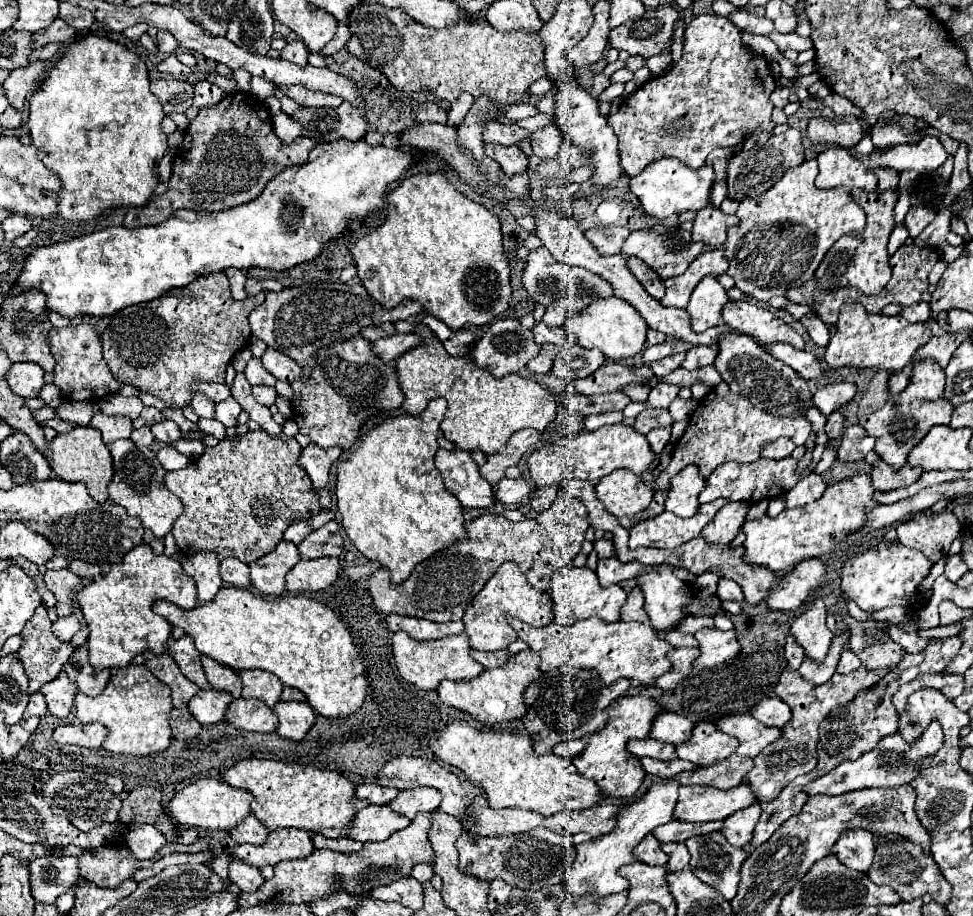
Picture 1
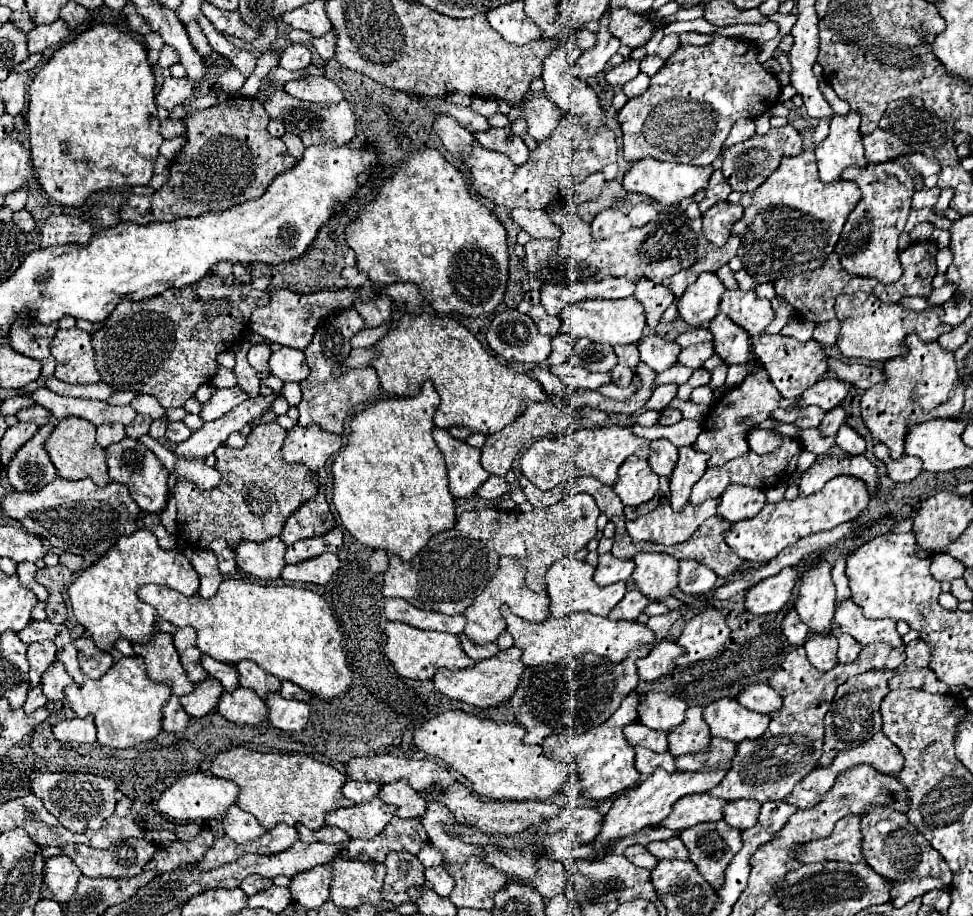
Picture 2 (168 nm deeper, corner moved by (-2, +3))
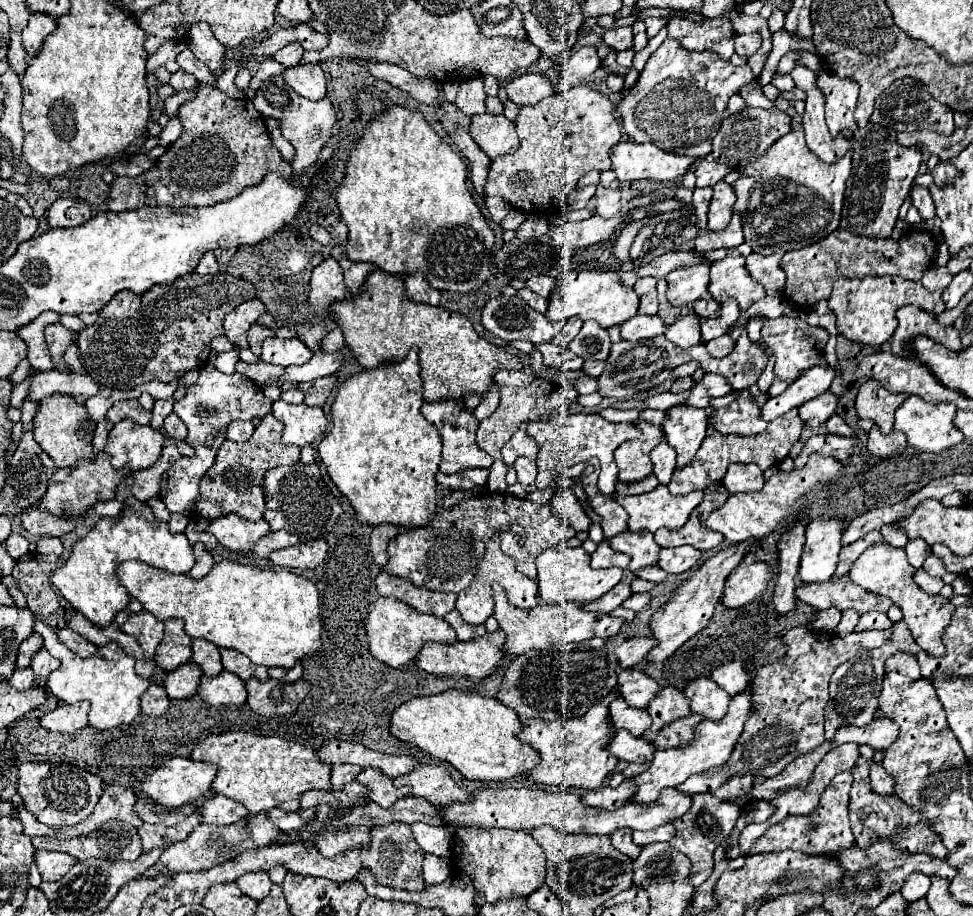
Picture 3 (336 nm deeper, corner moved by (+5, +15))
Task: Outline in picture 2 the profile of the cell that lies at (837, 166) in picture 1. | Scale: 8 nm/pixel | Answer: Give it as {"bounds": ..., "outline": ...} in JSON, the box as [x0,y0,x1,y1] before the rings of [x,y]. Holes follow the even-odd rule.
{"bounds":[816,112,864,184],"outline":[[[848,112],[846,116],[832,116],[830,134],[816,146],[816,162],[820,170],[820,180],[830,184],[840,180],[844,168],[858,164],[864,168],[864,148],[860,142],[860,116],[856,112]]]}

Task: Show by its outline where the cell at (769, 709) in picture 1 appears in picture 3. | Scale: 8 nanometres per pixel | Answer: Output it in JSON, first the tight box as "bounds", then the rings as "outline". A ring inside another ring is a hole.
{"bounds":[711,660,749,696],"outline":[[[731,660],[731,662],[725,662],[721,666],[717,666],[711,674],[713,682],[719,684],[729,696],[735,696],[737,692],[741,692],[747,684],[749,684],[749,674],[745,672],[743,668],[743,662],[737,662],[737,660]]]}

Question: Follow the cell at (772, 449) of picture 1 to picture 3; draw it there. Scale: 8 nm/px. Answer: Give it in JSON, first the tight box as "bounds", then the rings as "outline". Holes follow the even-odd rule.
{"bounds":[709,390,767,436],"outline":[[[741,390],[731,404],[713,410],[709,414],[709,420],[717,432],[721,430],[723,434],[733,432],[749,436],[749,434],[759,434],[767,428],[767,424],[759,418],[759,410],[761,406],[749,396],[749,392]]]}

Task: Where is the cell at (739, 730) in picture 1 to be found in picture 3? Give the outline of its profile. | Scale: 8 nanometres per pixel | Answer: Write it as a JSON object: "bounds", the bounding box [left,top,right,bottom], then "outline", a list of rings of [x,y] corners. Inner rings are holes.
{"bounds":[683,678,729,720],"outline":[[[699,678],[689,682],[683,694],[691,700],[689,702],[691,712],[701,714],[703,718],[721,720],[727,714],[729,696],[721,688],[717,688],[717,684],[709,678]]]}

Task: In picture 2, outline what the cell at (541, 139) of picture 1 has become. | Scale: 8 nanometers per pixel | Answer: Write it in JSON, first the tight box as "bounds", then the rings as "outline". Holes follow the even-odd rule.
{"bounds":[524,96,560,144],"outline":[[[532,96],[524,104],[524,110],[526,110],[524,118],[528,122],[528,134],[534,136],[538,144],[542,144],[542,140],[548,140],[548,136],[560,122],[558,108],[544,96]]]}

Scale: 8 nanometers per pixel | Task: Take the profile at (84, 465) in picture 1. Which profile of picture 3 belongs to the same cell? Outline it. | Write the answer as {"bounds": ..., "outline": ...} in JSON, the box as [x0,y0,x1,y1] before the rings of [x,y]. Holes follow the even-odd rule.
{"bounds":[33,394,97,468],"outline":[[[53,394],[45,400],[41,400],[39,410],[33,418],[35,440],[53,458],[57,468],[73,466],[79,460],[93,460],[95,458],[93,444],[91,444],[95,426],[97,424],[91,422],[87,408],[83,404],[77,404],[73,396],[65,396],[65,394]]]}

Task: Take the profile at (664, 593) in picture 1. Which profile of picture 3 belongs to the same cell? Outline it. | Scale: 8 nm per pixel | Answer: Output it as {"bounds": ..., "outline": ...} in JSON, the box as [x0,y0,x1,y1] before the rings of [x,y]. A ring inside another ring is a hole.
{"bounds":[607,530,661,572],"outline":[[[631,530],[619,532],[617,536],[609,538],[607,544],[613,546],[617,552],[623,552],[623,554],[631,556],[631,564],[629,564],[631,572],[637,572],[643,566],[655,564],[657,552],[661,550],[655,544],[653,534],[645,532],[645,530],[639,530],[639,532],[631,532]]]}

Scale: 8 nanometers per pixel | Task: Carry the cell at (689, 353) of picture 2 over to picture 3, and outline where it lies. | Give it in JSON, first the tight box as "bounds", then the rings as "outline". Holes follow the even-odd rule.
{"bounds":[665,314,701,348],"outline":[[[687,314],[681,316],[675,324],[671,324],[665,332],[667,340],[677,344],[679,348],[691,348],[701,342],[701,328],[699,328],[699,316],[697,314]]]}

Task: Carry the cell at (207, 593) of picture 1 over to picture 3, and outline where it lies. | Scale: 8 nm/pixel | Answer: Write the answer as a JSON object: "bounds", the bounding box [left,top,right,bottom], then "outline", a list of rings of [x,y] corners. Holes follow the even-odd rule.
{"bounds":[189,544,215,578],"outline":[[[193,544],[193,554],[195,554],[195,566],[189,570],[189,576],[193,576],[193,578],[203,578],[211,568],[213,568],[213,564],[215,564],[215,560],[213,560],[213,554],[203,546],[203,544]]]}

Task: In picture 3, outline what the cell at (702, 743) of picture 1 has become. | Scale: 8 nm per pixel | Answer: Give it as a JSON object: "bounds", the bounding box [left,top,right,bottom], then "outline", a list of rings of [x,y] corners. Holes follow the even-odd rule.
{"bounds":[641,686,691,740],"outline":[[[665,686],[651,700],[647,712],[651,716],[651,726],[649,726],[649,732],[645,732],[645,736],[641,736],[641,738],[651,740],[651,736],[655,736],[667,722],[683,718],[691,710],[689,710],[689,700],[683,696],[681,690],[677,690],[673,686]]]}

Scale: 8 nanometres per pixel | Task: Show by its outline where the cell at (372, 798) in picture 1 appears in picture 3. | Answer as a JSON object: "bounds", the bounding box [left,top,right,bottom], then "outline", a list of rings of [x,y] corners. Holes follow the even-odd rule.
{"bounds":[331,764,361,790],"outline":[[[335,764],[331,768],[331,786],[333,786],[333,790],[339,790],[343,784],[351,782],[359,772],[361,772],[359,766],[353,766],[353,764]]]}

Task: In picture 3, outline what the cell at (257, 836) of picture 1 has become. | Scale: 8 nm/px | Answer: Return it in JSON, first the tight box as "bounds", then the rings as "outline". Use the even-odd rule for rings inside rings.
{"bounds":[201,796,249,826],"outline":[[[211,796],[201,810],[203,822],[207,824],[217,824],[217,826],[225,826],[225,824],[235,824],[237,820],[245,818],[249,812],[247,808],[237,802],[231,800],[227,796]]]}

